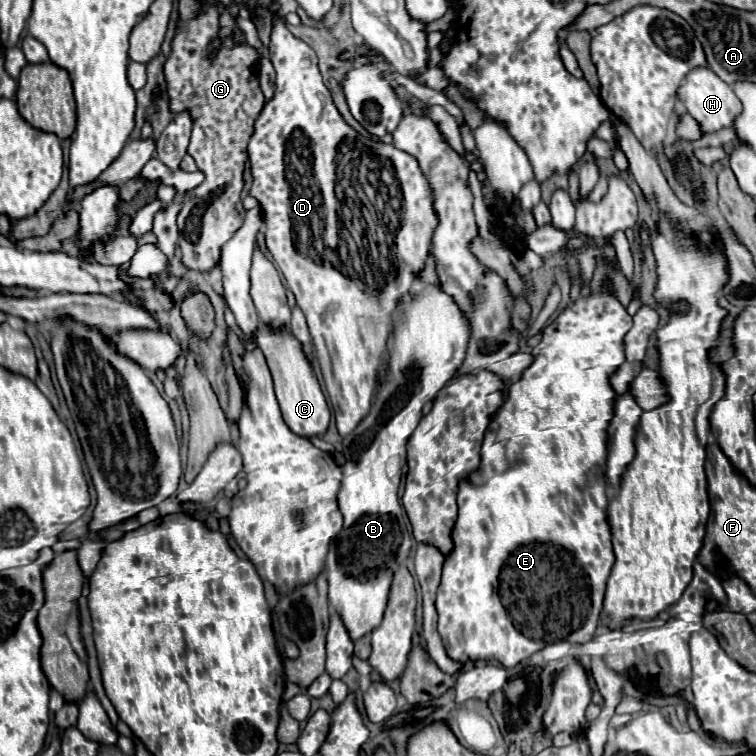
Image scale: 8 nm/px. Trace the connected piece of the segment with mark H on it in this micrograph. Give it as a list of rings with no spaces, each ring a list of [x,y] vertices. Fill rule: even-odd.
[[[696,67],[696,69],[692,69],[686,75],[686,79],[680,85],[680,89],[678,89],[678,99],[686,107],[686,111],[700,123],[704,133],[714,133],[714,131],[718,131],[722,127],[732,127],[734,119],[742,111],[742,103],[734,95],[732,87],[728,83],[724,83],[710,67]]]

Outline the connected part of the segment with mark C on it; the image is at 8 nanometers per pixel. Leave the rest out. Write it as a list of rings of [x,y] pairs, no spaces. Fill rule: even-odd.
[[[260,327],[256,331],[256,337],[258,337],[256,339],[258,347],[264,351],[264,355],[268,359],[268,367],[270,367],[272,379],[274,379],[276,397],[278,397],[280,411],[282,411],[286,425],[290,427],[292,433],[296,433],[304,439],[322,437],[330,425],[330,409],[326,405],[326,399],[322,395],[322,389],[320,389],[316,377],[312,373],[312,365],[308,363],[308,359],[304,357],[304,353],[300,349],[300,343],[296,341],[296,337],[288,329]]]

